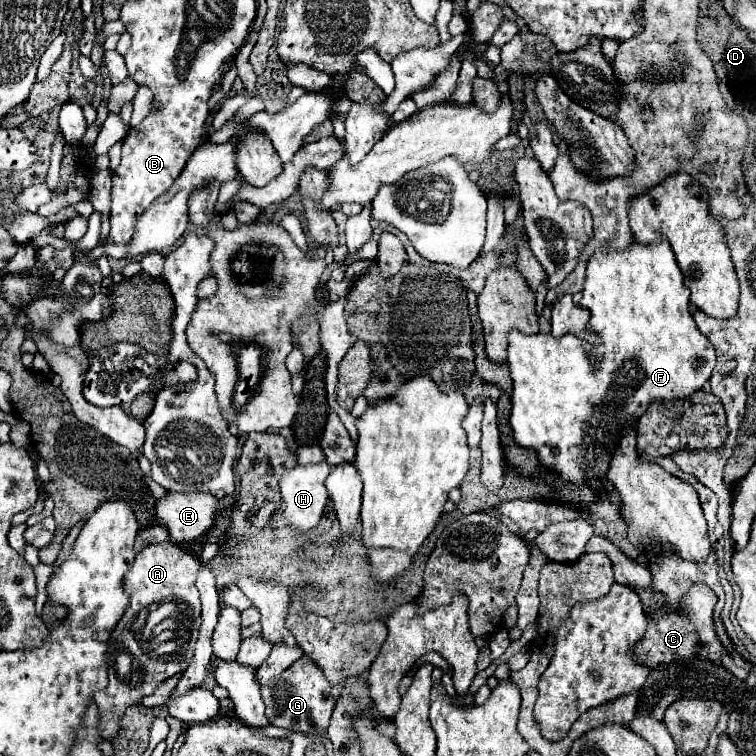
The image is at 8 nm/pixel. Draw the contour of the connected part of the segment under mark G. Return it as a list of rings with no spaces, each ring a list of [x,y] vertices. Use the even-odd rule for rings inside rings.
[[[301,656],[295,664],[291,664],[279,678],[273,678],[265,688],[261,688],[263,702],[267,706],[267,718],[273,726],[297,730],[297,732],[321,732],[327,730],[331,712],[335,708],[335,698],[331,698],[331,686],[325,682],[325,676],[309,658]]]

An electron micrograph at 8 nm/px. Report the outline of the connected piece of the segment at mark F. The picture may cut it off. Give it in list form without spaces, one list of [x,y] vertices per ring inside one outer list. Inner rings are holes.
[[[659,238],[657,242],[653,242],[653,246],[645,246],[645,244],[637,244],[633,242],[631,248],[627,252],[615,252],[613,248],[605,246],[601,248],[587,264],[587,280],[585,280],[585,288],[583,288],[583,298],[579,302],[583,308],[587,308],[591,312],[591,320],[587,324],[587,328],[591,332],[595,332],[599,336],[599,342],[597,344],[591,344],[587,340],[581,340],[579,336],[575,334],[565,334],[563,338],[553,338],[551,334],[535,334],[535,336],[525,336],[525,334],[519,334],[519,332],[513,332],[509,334],[509,356],[507,356],[507,364],[509,364],[509,372],[511,372],[511,378],[513,378],[513,410],[511,410],[511,428],[513,428],[513,438],[515,442],[525,448],[525,450],[535,450],[537,456],[539,456],[539,462],[559,474],[565,482],[571,482],[571,484],[577,484],[577,486],[591,486],[593,484],[599,484],[601,478],[607,474],[609,470],[609,462],[615,454],[615,448],[619,444],[619,438],[623,434],[623,428],[625,428],[625,422],[631,422],[631,420],[637,420],[645,414],[647,406],[655,400],[677,400],[677,398],[689,398],[693,392],[701,390],[703,384],[709,380],[711,372],[713,372],[713,366],[715,366],[715,348],[713,344],[697,330],[695,326],[695,320],[689,312],[689,290],[687,286],[683,284],[683,274],[677,266],[677,260],[673,258],[673,250],[671,246],[665,242],[665,238]],[[591,348],[603,348],[603,366],[599,362],[599,358],[593,354]]]

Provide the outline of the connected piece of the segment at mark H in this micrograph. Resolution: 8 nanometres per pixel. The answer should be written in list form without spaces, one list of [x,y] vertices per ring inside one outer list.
[[[297,464],[295,468],[291,468],[289,472],[283,474],[279,488],[281,488],[281,498],[283,498],[283,518],[287,522],[287,526],[299,534],[313,530],[325,510],[325,504],[329,500],[329,492],[325,488],[325,478],[329,474],[329,464],[309,464],[309,466],[301,466]]]

